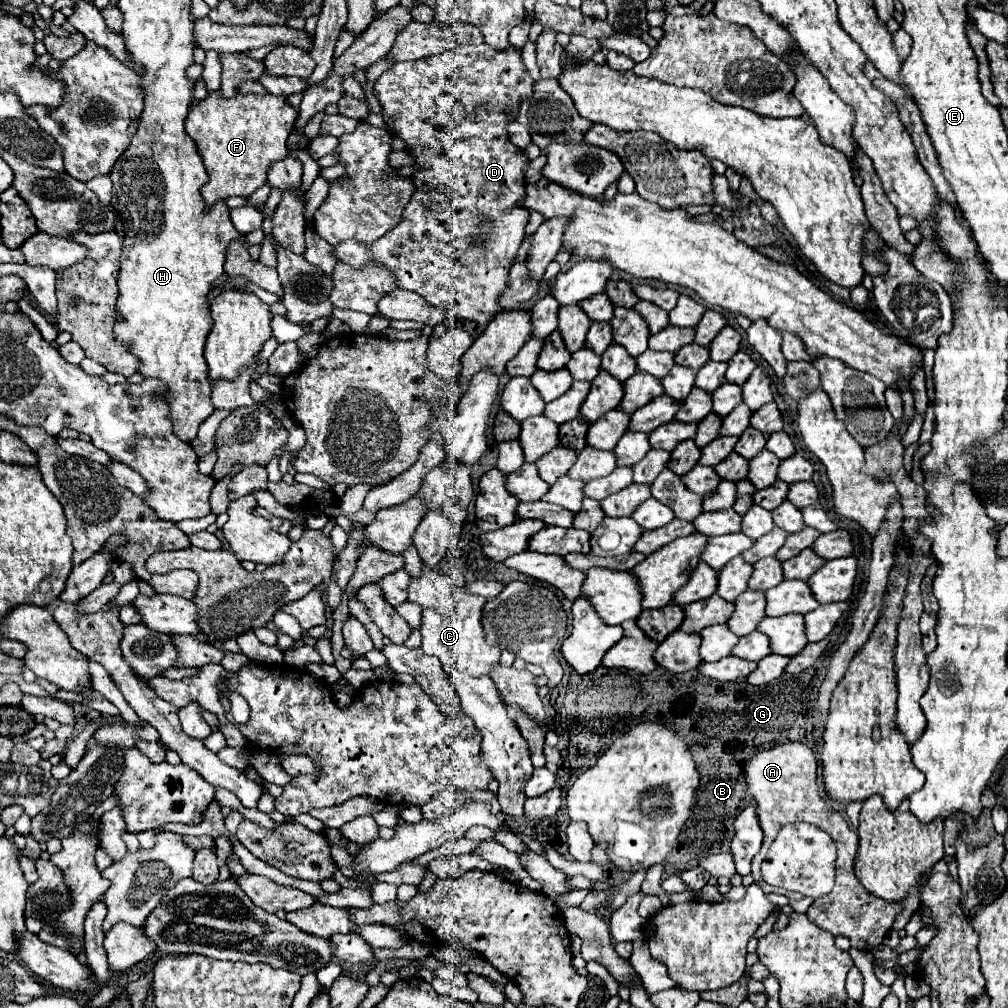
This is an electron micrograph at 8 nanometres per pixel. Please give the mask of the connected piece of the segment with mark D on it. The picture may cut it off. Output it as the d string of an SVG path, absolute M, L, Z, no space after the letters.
M488 44L460 46L456 50L448 50L448 52L442 52L442 54L436 54L436 56L428 56L428 58L420 58L420 60L408 60L408 62L396 62L390 70L386 70L374 82L373 93L380 106L382 106L382 118L384 118L390 134L404 140L404 144L406 144L404 152L408 152L414 158L416 172L412 174L412 184L416 186L416 192L412 194L412 198L410 198L410 202L404 210L404 218L398 222L398 226L394 226L394 230L384 234L378 242L374 242L372 246L364 246L364 244L358 244L358 242L342 242L334 250L338 260L348 262L354 268L360 268L364 262L368 262L372 258L378 260L380 264L388 266L396 274L398 288L420 294L430 306L448 310L450 314L454 314L457 320L476 322L480 326L488 326L488 322L492 318L496 318L496 314L498 314L500 294L504 292L504 286L508 286L508 272L510 272L512 262L516 260L518 248L524 240L524 228L526 228L528 218L530 218L530 212L520 206L520 202L524 200L524 190L526 190L524 172L526 172L530 160L528 160L528 156L524 154L522 148L518 148L510 142L510 136L508 136L508 124L516 120L516 110L520 108L520 102L524 98L528 98L532 94L532 88L534 88L534 80L532 80L530 72L526 70L520 54L522 52L516 50L514 46L508 46L508 50L496 50Z

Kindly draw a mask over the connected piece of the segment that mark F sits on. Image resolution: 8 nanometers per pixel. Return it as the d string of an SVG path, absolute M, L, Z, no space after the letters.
M220 90L208 92L186 118L186 132L196 142L210 176L202 186L202 196L208 206L226 196L250 196L266 182L266 172L272 162L286 156L286 140L294 128L298 110L284 96L272 94L236 94L224 98Z

